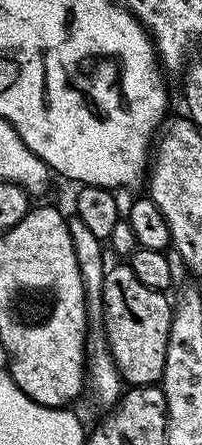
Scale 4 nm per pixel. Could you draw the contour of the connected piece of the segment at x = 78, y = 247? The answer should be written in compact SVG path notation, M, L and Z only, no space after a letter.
M73 219L69 221L69 234L75 247L75 259L79 263L79 275L85 284L85 307L87 310L87 389L93 392L93 397L101 405L112 407L121 399L123 382L119 371L115 367L113 357L109 354L109 344L105 342L105 331L101 324L103 321L103 310L101 308L101 288L105 278L107 260L101 254L103 243L83 227L83 223Z

